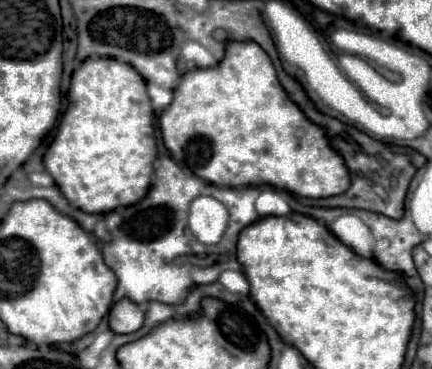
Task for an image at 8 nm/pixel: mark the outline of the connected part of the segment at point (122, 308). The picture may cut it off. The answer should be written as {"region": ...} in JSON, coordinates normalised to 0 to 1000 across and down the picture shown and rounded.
{"region":[[[280,808],[252,840],[252,889],[266,905],[299,905],[331,883],[331,840],[299,808]]]}

